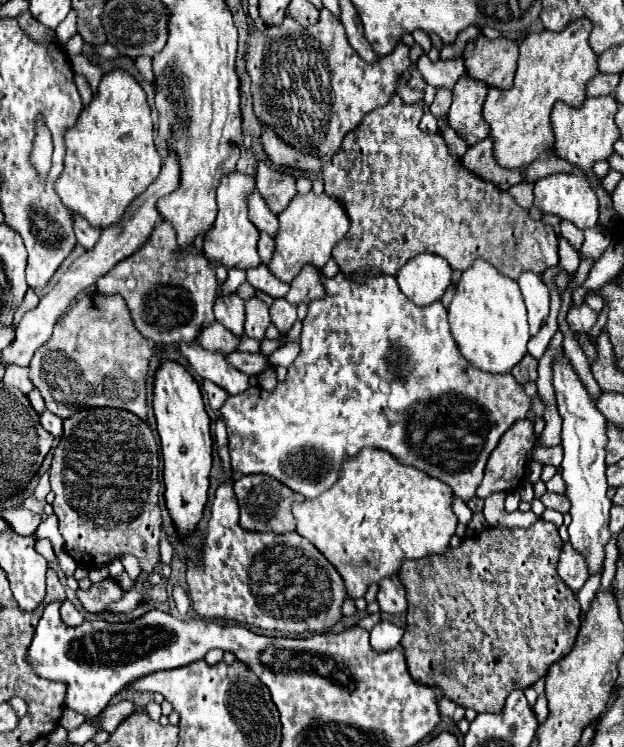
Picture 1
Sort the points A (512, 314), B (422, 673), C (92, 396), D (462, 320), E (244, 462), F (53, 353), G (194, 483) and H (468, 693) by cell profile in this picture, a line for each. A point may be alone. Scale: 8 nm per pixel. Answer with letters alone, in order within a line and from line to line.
A D
B H
C F
E
G

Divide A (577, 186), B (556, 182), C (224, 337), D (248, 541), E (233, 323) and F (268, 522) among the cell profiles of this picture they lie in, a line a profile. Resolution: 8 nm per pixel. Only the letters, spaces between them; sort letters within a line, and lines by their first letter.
A B
C
D
E
F

